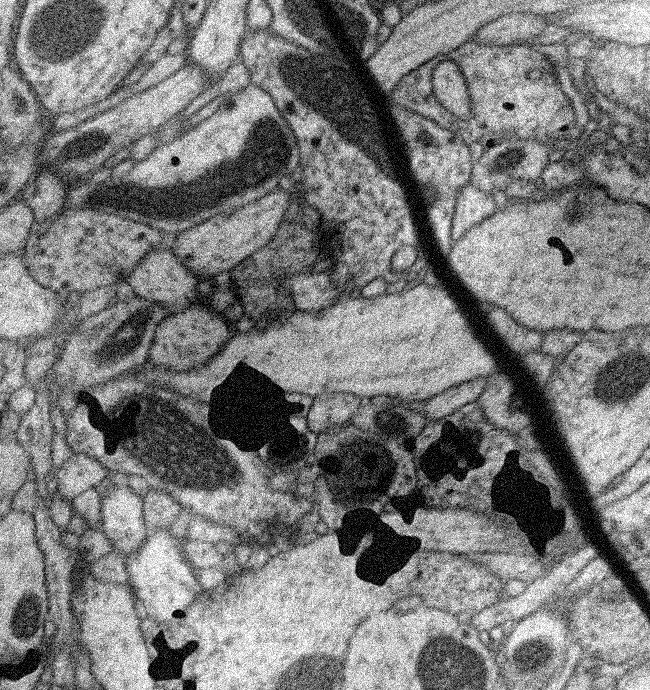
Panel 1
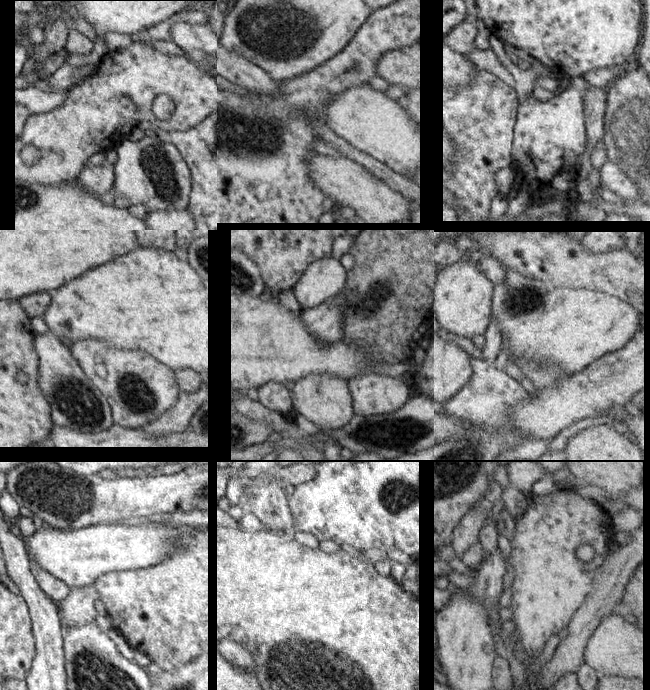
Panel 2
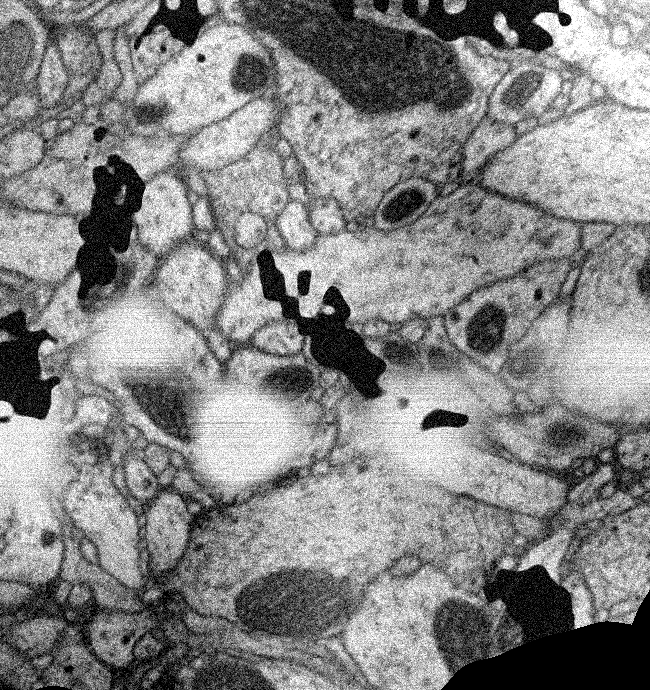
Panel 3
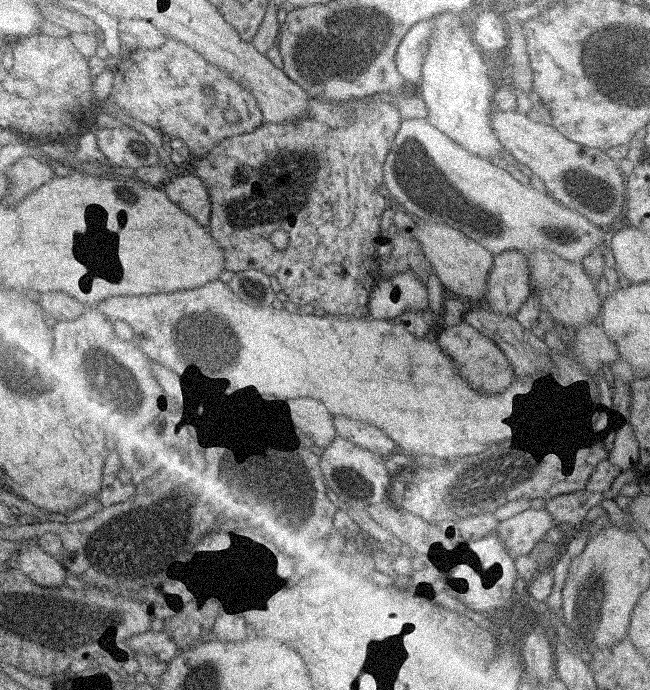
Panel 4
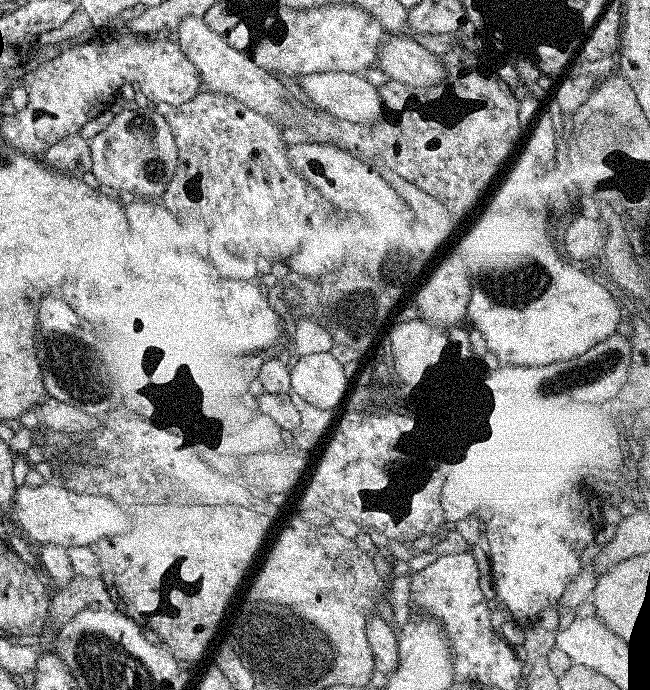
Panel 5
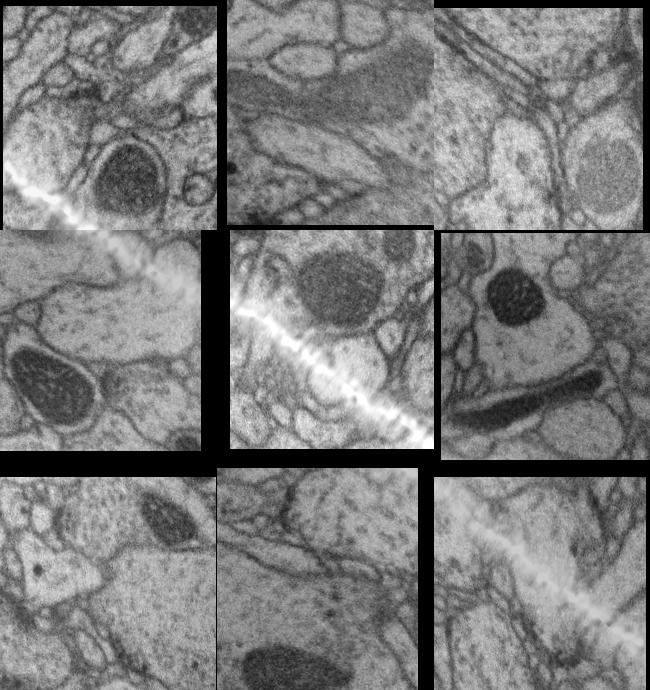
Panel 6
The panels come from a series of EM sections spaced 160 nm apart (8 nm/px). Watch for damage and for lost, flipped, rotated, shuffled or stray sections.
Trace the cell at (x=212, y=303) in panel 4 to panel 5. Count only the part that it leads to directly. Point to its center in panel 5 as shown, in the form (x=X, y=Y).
(x=152, y=291)

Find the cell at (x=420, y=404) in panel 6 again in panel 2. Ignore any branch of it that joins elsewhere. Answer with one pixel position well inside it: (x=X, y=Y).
(x=434, y=370)

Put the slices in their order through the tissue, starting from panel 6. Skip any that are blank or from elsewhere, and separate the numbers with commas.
6, 5, 2, 3, 1, 4

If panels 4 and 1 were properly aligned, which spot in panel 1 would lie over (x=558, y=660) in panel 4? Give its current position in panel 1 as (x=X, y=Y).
(x=51, y=645)

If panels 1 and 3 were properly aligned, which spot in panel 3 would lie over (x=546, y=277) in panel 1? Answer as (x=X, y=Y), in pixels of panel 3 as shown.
(x=569, y=175)

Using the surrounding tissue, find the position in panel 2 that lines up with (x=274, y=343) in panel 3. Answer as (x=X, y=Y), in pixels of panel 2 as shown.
(x=387, y=402)

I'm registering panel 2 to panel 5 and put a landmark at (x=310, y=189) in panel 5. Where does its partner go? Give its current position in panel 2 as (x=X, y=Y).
(x=294, y=194)

